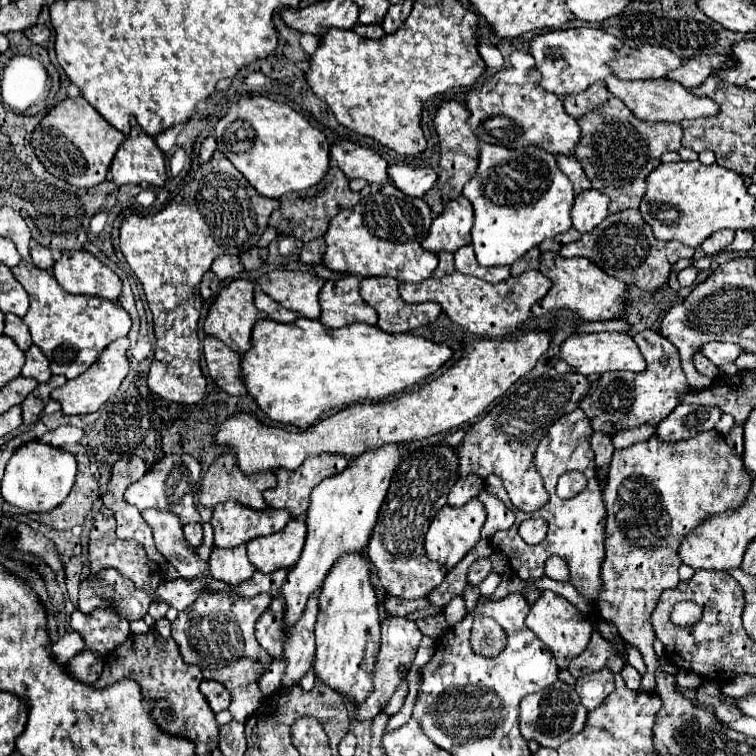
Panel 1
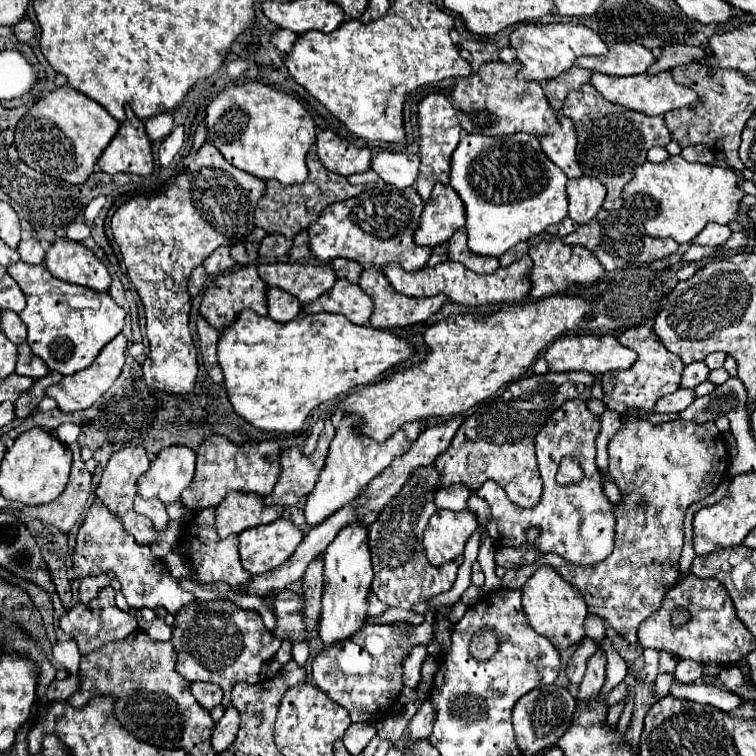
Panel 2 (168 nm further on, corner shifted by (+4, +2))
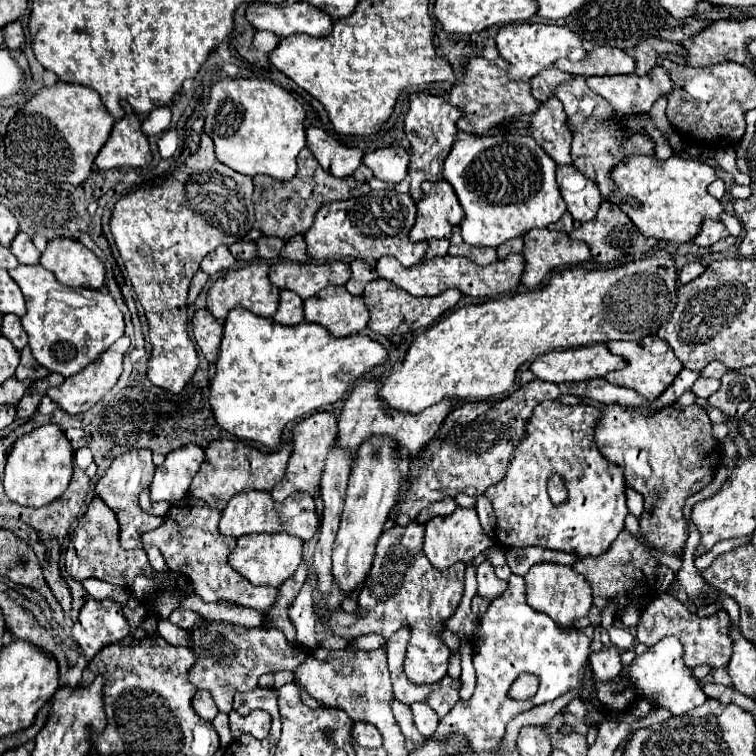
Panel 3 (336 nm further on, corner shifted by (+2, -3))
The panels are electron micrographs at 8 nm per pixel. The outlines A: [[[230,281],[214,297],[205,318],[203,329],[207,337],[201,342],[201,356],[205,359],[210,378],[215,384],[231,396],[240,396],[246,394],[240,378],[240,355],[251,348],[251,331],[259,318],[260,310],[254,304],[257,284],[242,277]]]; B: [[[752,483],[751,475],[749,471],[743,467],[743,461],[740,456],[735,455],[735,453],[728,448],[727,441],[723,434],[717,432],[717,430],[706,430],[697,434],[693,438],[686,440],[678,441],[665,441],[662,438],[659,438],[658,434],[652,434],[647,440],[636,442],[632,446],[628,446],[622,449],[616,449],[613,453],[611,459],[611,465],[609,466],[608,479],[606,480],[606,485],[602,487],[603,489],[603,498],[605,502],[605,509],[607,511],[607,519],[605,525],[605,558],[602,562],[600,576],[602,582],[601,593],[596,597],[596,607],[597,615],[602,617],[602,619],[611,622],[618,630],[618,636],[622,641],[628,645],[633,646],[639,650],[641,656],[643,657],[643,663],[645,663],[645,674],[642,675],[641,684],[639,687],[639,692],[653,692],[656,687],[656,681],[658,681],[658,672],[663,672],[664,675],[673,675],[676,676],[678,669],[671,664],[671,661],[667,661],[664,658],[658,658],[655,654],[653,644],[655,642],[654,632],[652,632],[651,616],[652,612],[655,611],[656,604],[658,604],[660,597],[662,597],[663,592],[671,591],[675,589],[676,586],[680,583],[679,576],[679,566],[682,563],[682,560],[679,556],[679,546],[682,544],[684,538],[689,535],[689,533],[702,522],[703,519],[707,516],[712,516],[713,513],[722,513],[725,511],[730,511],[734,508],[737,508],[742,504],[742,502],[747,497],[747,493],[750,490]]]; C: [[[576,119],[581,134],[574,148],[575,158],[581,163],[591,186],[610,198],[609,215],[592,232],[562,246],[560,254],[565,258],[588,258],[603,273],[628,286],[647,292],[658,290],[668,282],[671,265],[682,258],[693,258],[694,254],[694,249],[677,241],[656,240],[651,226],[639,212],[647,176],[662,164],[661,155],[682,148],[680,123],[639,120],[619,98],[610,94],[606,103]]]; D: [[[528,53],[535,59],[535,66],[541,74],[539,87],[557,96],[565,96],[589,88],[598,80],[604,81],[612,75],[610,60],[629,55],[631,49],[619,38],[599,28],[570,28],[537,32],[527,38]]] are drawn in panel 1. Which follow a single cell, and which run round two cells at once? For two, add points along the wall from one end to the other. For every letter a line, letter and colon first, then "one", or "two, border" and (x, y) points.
A: two, border (207, 335), (214, 335), (239, 355)
B: one
C: two, border (638, 209), (627, 208), (609, 213)
D: one

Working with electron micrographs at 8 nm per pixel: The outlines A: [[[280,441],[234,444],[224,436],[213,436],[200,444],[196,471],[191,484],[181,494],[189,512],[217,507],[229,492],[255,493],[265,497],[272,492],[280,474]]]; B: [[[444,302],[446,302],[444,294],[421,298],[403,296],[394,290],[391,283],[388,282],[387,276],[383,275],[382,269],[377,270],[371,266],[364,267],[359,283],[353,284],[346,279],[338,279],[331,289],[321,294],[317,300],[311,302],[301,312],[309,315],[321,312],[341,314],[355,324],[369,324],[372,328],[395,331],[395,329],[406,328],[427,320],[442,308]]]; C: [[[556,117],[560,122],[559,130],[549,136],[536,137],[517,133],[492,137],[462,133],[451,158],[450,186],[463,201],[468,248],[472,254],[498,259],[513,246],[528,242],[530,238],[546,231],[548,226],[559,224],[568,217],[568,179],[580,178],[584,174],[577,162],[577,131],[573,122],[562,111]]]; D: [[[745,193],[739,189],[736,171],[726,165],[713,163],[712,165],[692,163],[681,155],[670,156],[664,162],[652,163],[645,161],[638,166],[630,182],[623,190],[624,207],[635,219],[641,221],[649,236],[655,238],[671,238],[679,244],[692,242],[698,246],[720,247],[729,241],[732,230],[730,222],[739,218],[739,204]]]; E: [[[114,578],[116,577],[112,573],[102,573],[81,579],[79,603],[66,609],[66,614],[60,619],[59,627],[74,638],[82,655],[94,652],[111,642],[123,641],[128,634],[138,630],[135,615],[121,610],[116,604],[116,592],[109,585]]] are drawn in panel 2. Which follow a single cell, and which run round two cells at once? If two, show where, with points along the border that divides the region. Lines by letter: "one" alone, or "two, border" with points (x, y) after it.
A: one
B: two, border (358, 283), (370, 297), (373, 304), (368, 319), (369, 323)
C: two, border (538, 137), (537, 139), (542, 151), (568, 178)
D: two, border (728, 225), (710, 221), (692, 241)
E: two, border (108, 585), (88, 602), (79, 601)

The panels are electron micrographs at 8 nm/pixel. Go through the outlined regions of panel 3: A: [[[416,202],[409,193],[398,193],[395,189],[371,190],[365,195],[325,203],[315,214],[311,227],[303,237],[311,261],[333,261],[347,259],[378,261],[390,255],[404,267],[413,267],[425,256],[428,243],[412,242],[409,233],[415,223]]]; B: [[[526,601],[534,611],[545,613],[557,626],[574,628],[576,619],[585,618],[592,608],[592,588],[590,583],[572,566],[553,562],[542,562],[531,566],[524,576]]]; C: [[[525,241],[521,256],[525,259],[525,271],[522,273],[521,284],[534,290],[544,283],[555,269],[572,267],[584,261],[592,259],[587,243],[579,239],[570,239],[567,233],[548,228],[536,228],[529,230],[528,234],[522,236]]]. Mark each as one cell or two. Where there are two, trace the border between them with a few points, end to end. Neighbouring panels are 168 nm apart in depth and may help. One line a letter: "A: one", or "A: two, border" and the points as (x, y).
A: one
B: one
C: one

